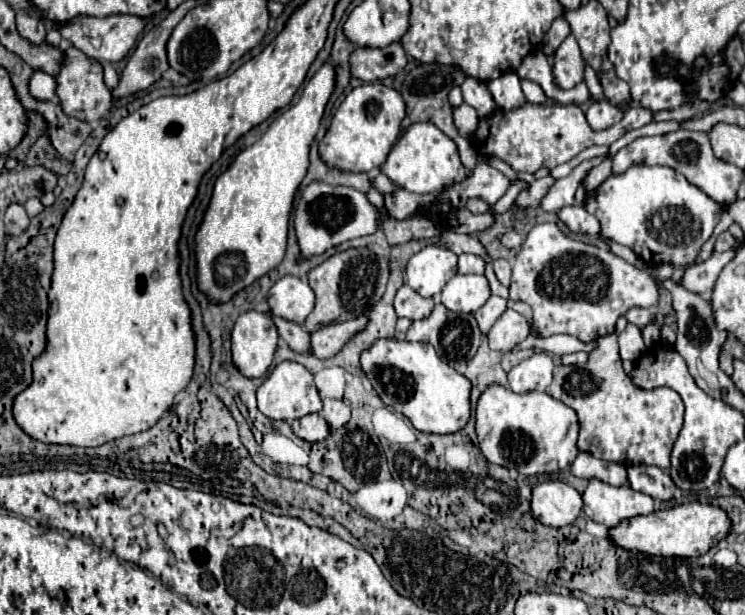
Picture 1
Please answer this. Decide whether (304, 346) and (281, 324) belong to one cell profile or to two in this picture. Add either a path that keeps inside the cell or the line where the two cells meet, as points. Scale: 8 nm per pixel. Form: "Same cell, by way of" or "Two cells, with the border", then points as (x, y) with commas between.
Same cell, by way of (294, 328)

